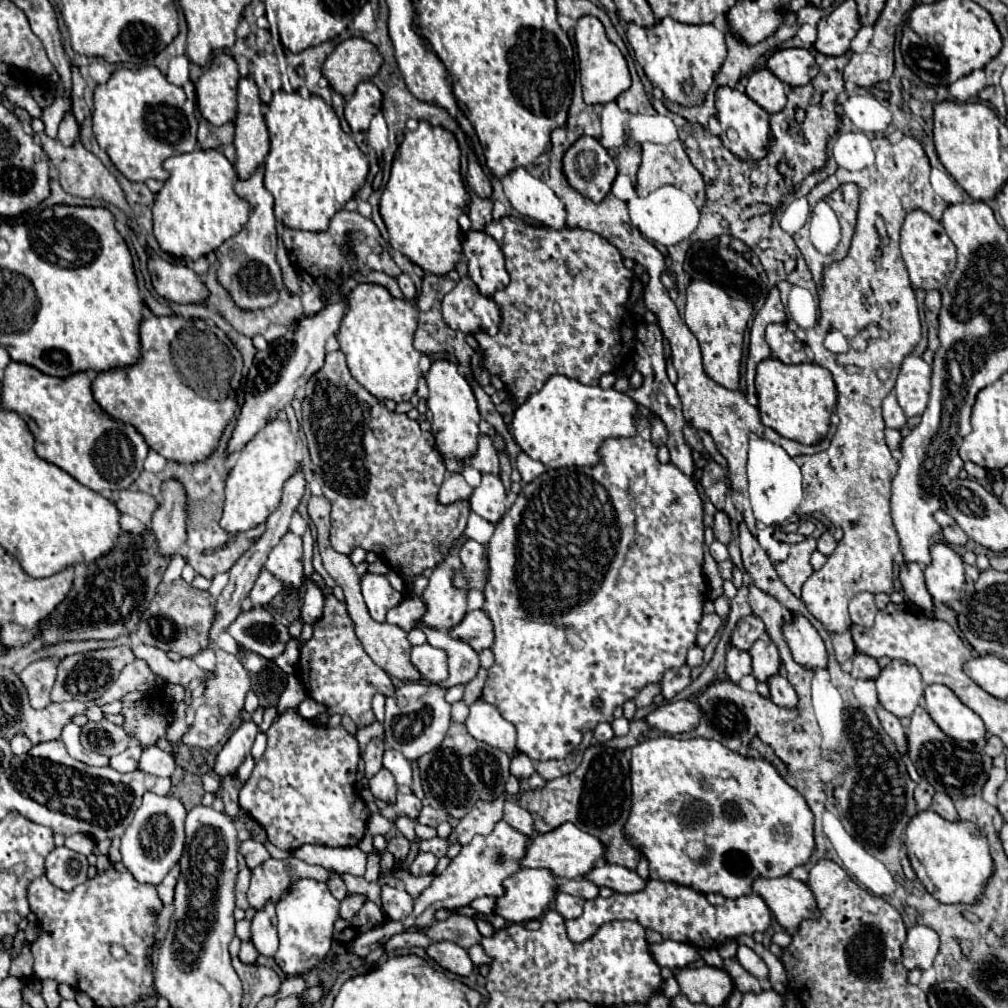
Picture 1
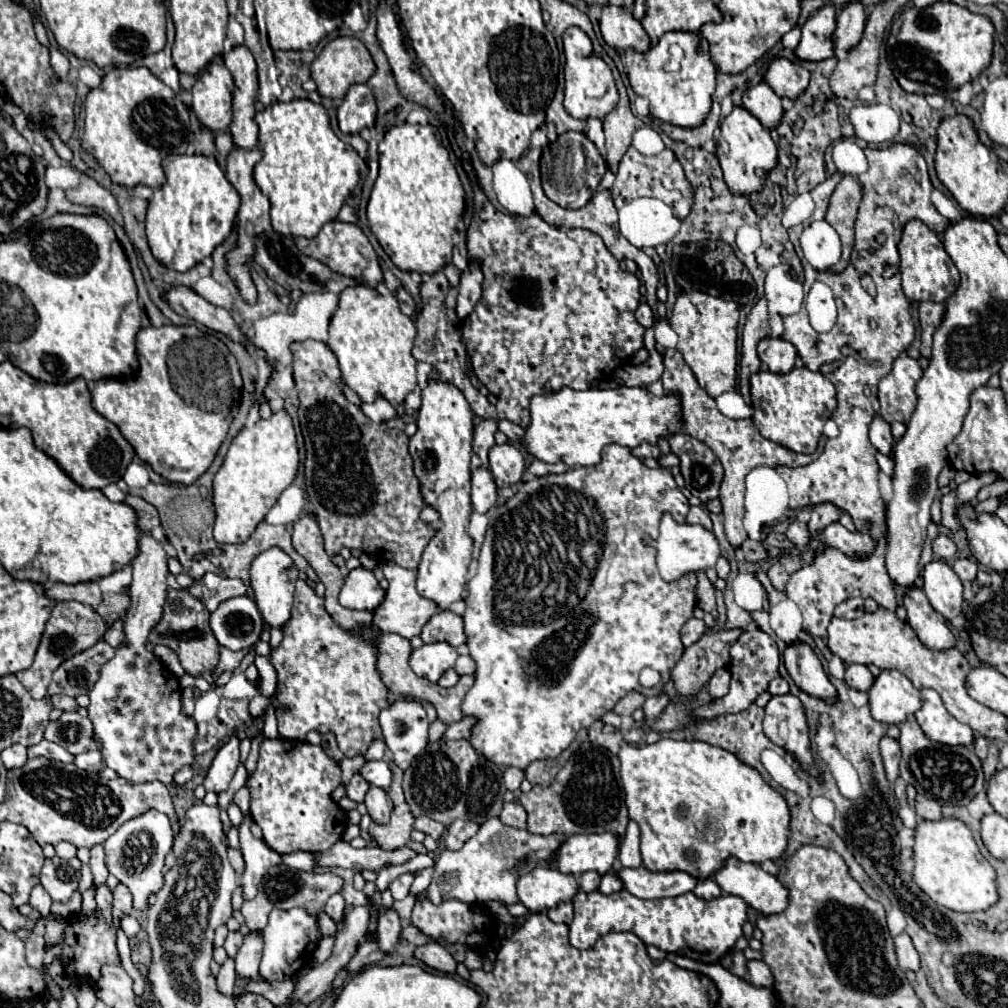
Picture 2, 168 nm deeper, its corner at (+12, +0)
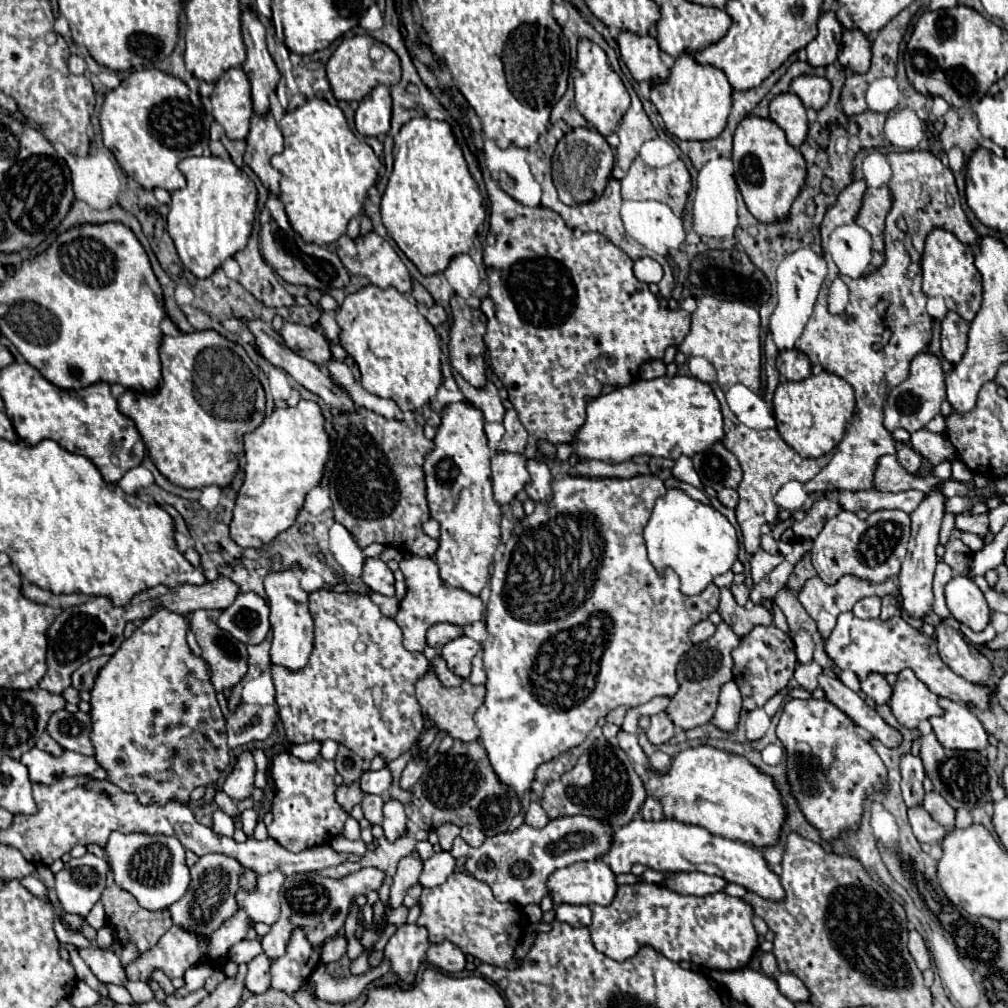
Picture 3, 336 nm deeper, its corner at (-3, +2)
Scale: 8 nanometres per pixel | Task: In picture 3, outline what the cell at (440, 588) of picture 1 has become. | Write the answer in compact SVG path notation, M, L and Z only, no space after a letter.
M468 401L444 407L434 449L426 453L424 473L430 513L440 523L440 547L436 551L440 579L450 587L480 595L488 585L494 551L500 545L500 507L492 499L488 439L484 433L484 413L478 407Z

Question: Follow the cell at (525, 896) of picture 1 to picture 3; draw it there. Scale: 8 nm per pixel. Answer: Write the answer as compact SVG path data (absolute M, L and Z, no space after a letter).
M600 859L580 861L556 869L548 881L548 895L554 905L608 905L616 895L616 875Z

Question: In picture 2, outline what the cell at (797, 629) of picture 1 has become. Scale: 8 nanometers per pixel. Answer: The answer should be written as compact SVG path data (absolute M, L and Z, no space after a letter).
M805 643L789 645L783 653L783 661L791 679L801 691L829 703L837 701L837 689L825 675L819 657L811 651L809 645Z

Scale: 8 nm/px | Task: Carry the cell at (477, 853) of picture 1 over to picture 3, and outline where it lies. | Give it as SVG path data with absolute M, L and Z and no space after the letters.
M574 815L564 819L552 819L546 827L534 829L522 823L516 831L504 831L488 837L484 845L470 847L460 836L456 837L450 850L454 858L468 857L464 861L464 873L484 881L494 891L496 899L512 905L540 905L542 897L548 895L544 879L558 869L568 867L576 861L598 859L608 851L612 841L612 829L598 819L588 819L586 815Z

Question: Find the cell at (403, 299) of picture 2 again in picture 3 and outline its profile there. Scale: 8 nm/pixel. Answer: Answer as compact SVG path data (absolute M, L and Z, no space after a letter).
M432 305L428 307L428 313L426 313L426 319L432 323L432 325L438 325L446 319L446 311L440 307L440 305Z

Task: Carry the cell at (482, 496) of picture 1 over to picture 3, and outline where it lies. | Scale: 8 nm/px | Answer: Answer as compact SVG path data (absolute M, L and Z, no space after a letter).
M496 453L496 457L492 459L492 489L494 501L498 505L510 503L528 483L528 471L524 467L524 461L524 455L512 453Z

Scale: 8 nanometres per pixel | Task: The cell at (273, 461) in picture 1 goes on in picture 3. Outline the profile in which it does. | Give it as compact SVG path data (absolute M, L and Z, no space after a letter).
M304 401L296 407L276 409L270 417L262 421L260 427L256 427L252 433L244 435L244 479L242 487L236 497L234 517L230 523L230 537L240 547L254 547L260 549L262 545L270 543L278 533L292 527L296 513L300 511L306 493L320 483L324 463L328 461L330 443L324 433L324 419L320 413L320 407L314 401Z

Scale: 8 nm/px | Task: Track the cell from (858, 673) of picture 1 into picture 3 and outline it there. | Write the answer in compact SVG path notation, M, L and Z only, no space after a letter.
M870 673L864 681L862 681L862 691L874 701L874 703L888 703L890 695L892 695L892 687L888 685L888 681L884 679L884 675L880 673Z

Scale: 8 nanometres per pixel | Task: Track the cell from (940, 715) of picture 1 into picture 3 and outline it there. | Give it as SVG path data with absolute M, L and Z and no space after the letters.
M940 697L938 703L944 713L940 717L930 717L930 723L938 741L946 749L980 751L988 747L988 735L982 723L966 705L950 701L946 697Z

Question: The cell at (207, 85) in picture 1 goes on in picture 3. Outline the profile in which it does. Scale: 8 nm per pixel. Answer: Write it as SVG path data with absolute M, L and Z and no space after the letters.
M242 67L228 69L214 85L210 95L214 119L224 127L230 139L244 139L248 135L252 117L250 81Z

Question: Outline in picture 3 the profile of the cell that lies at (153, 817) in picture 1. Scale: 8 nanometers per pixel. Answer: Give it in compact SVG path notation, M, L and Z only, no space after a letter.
M114 831L104 849L112 865L114 879L120 887L130 891L140 907L148 911L162 911L172 903L180 901L190 883L190 873L184 863L186 849L176 837L170 835L148 835L148 833L120 833Z

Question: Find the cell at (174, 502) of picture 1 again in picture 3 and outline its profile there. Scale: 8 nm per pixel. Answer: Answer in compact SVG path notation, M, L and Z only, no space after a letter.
M158 605L156 613L146 617L142 621L142 625L120 645L120 649L112 655L112 659L100 669L100 675L96 677L94 689L90 691L90 695L92 695L92 699L90 699L90 705L92 705L92 711L90 711L90 715L92 715L92 743L96 747L94 757L100 763L100 767L104 767L108 771L108 779L112 783L122 787L124 791L136 793L142 803L152 803L152 801L168 803L168 799L178 799L182 803L188 803L188 797L190 797L194 787L200 787L200 785L206 787L208 783L214 783L230 763L228 745L226 745L226 723L224 723L224 715L220 711L220 705L216 701L216 691L208 679L208 665L204 663L202 657L192 655L192 651L186 643L186 631L188 631L188 623L186 623L186 617L182 613L168 611L166 607Z

